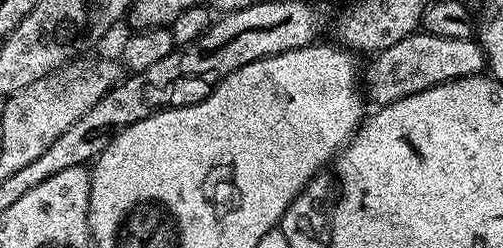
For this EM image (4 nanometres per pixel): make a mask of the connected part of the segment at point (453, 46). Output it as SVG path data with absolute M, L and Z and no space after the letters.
M415 33L388 45L388 49L377 52L374 59L364 67L364 95L374 105L385 105L400 101L412 93L432 89L453 79L479 74L486 67L486 57L482 48L473 38L432 37L425 33Z

